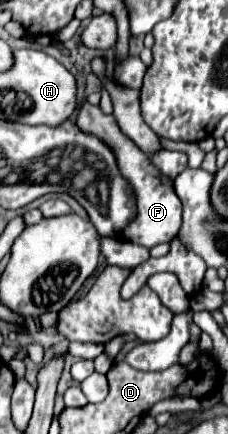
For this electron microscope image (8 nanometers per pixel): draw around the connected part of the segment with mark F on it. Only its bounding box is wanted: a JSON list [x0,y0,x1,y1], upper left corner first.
[77,102,181,248]

